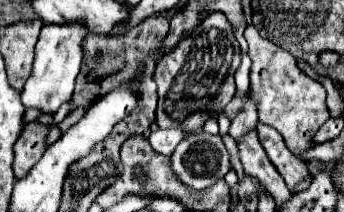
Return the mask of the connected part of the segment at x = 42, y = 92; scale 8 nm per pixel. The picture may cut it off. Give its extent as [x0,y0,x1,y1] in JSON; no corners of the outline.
[21,20,87,112]

